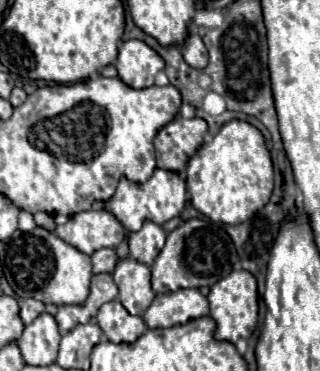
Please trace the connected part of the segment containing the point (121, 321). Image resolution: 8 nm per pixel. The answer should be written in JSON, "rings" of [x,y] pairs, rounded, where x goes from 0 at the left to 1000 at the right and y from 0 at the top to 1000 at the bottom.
{"rings":[[[350,809],[350,814],[325,819],[306,836],[300,868],[319,884],[319,895],[331,900],[331,911],[344,922],[356,922],[356,927],[425,922],[463,889],[456,873],[450,873],[450,863],[438,852],[413,852],[375,819],[375,809]]]}

